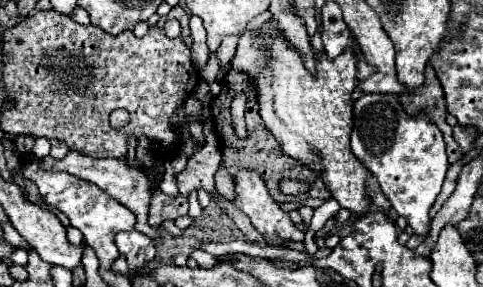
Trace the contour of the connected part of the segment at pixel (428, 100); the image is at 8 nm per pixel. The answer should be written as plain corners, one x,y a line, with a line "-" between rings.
428,65
426,67
426,79
424,87
416,91
406,91
400,95
400,101
406,109
408,115
416,115
420,111
428,111
432,121
440,127
440,131
446,135
446,145
448,145
448,157
456,163
462,155
460,145
452,137
452,127
446,123
446,103
444,103
444,91
440,87
440,81
434,73
434,69

